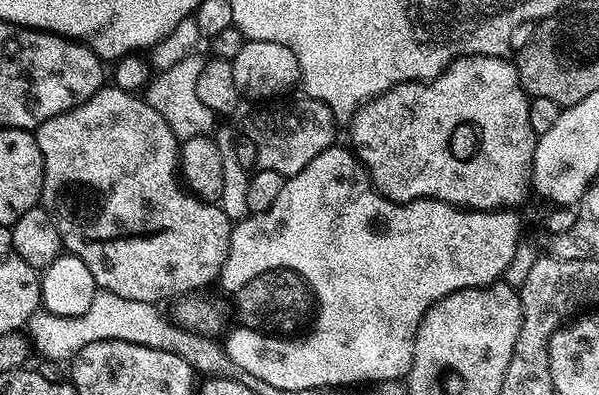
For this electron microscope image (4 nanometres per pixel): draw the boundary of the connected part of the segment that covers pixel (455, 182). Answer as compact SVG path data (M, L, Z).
M466 55L454 59L435 79L426 83L399 83L381 93L375 99L368 99L350 120L351 143L355 156L367 168L372 184L386 199L394 203L411 203L414 199L439 199L443 203L452 203L454 207L462 207L472 211L498 211L500 209L518 208L518 203L532 190L531 166L535 160L537 137L533 133L533 125L529 125L529 96L523 90L519 74L510 58L497 55Z

